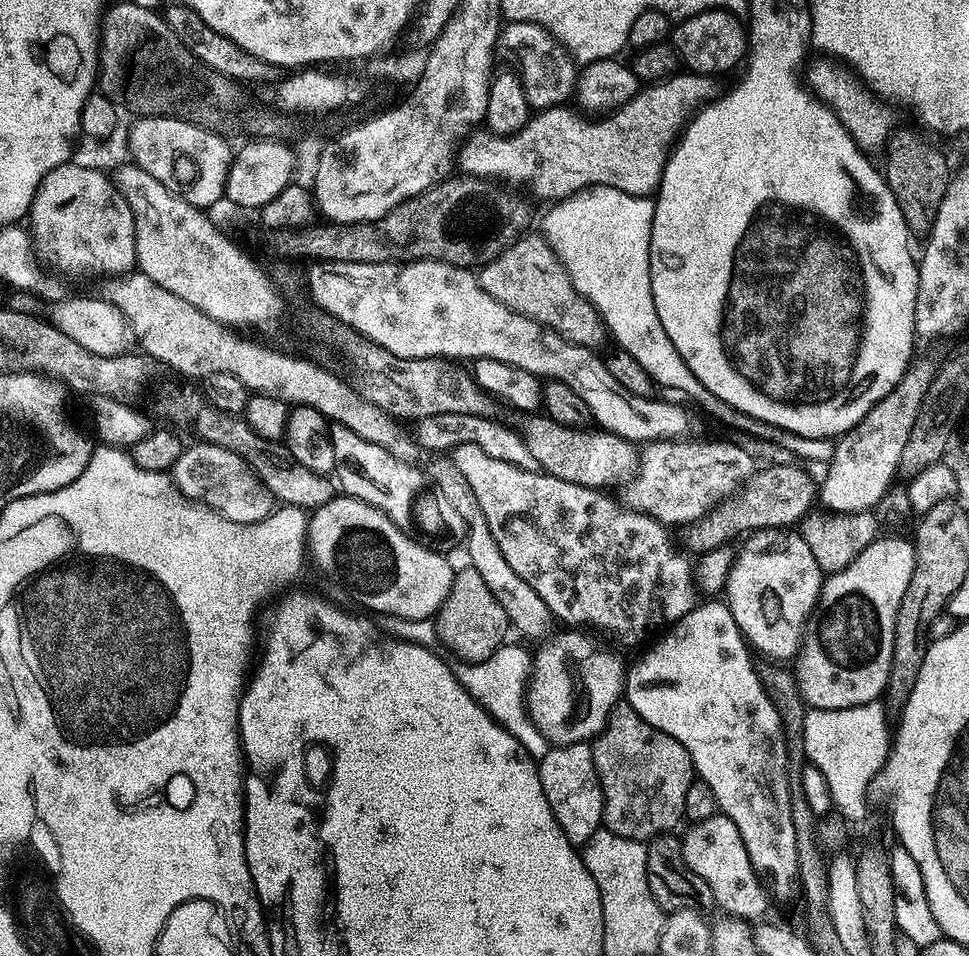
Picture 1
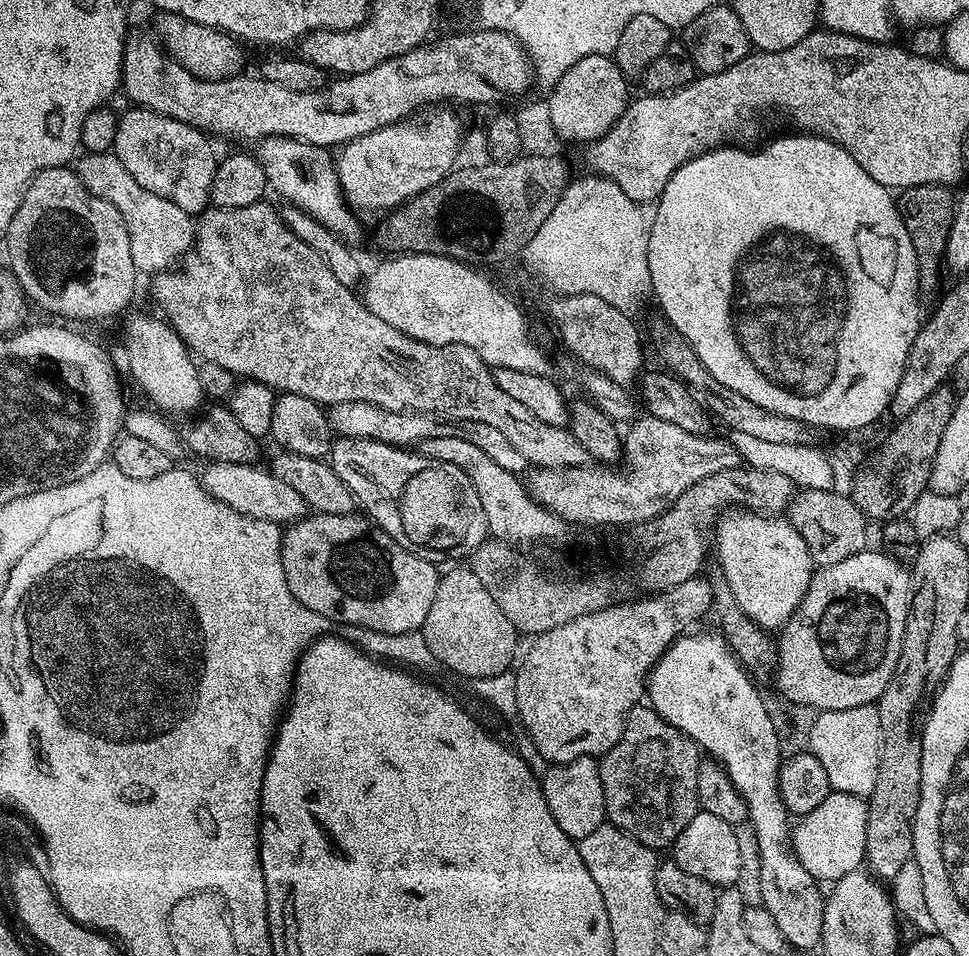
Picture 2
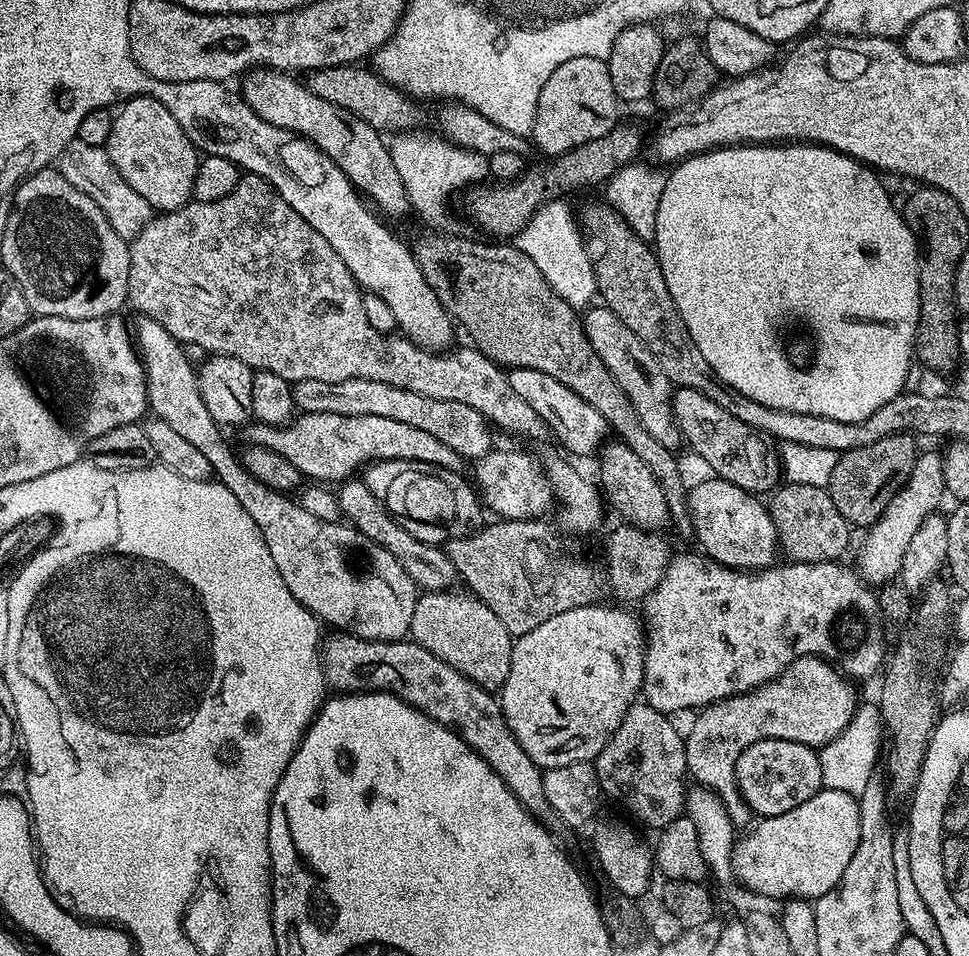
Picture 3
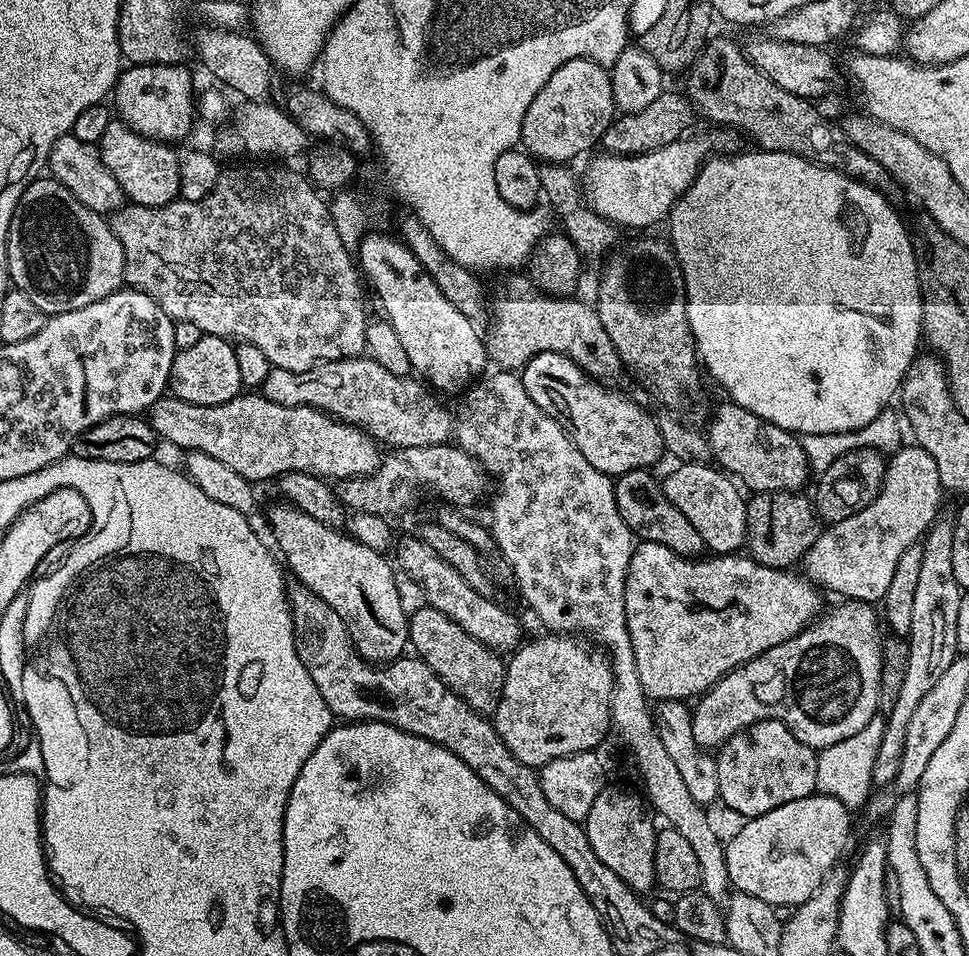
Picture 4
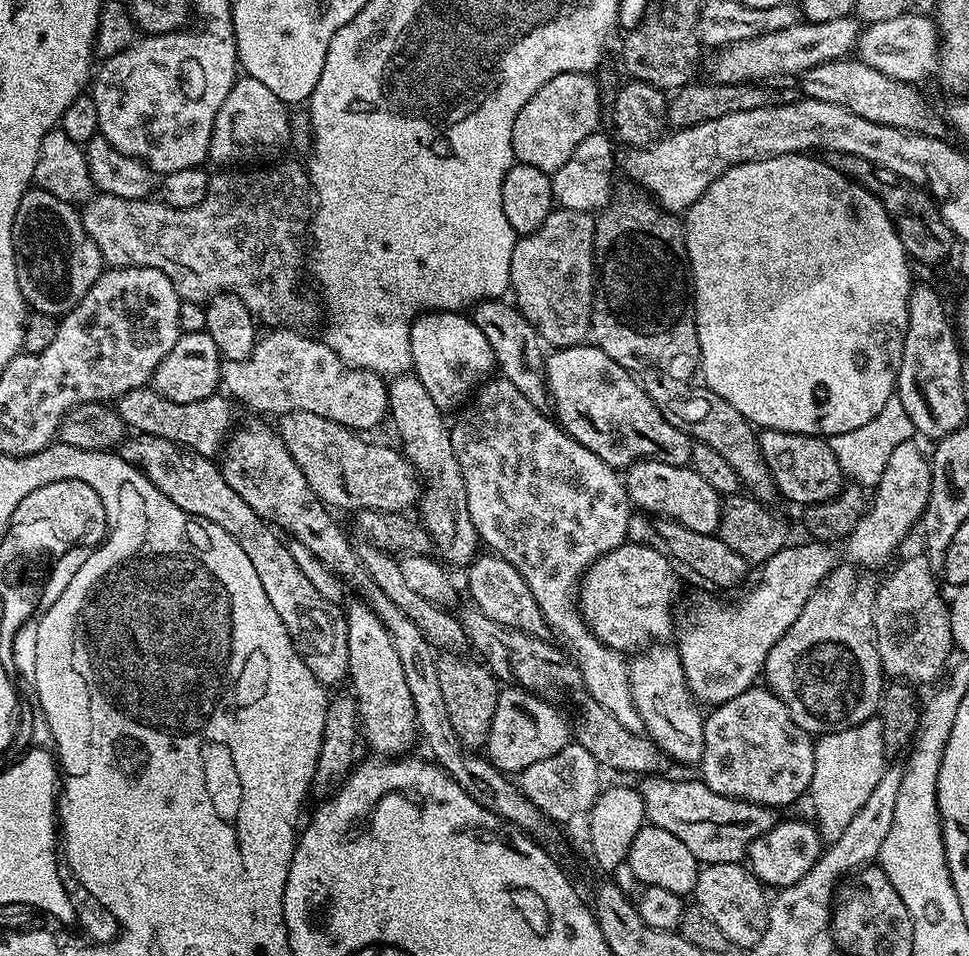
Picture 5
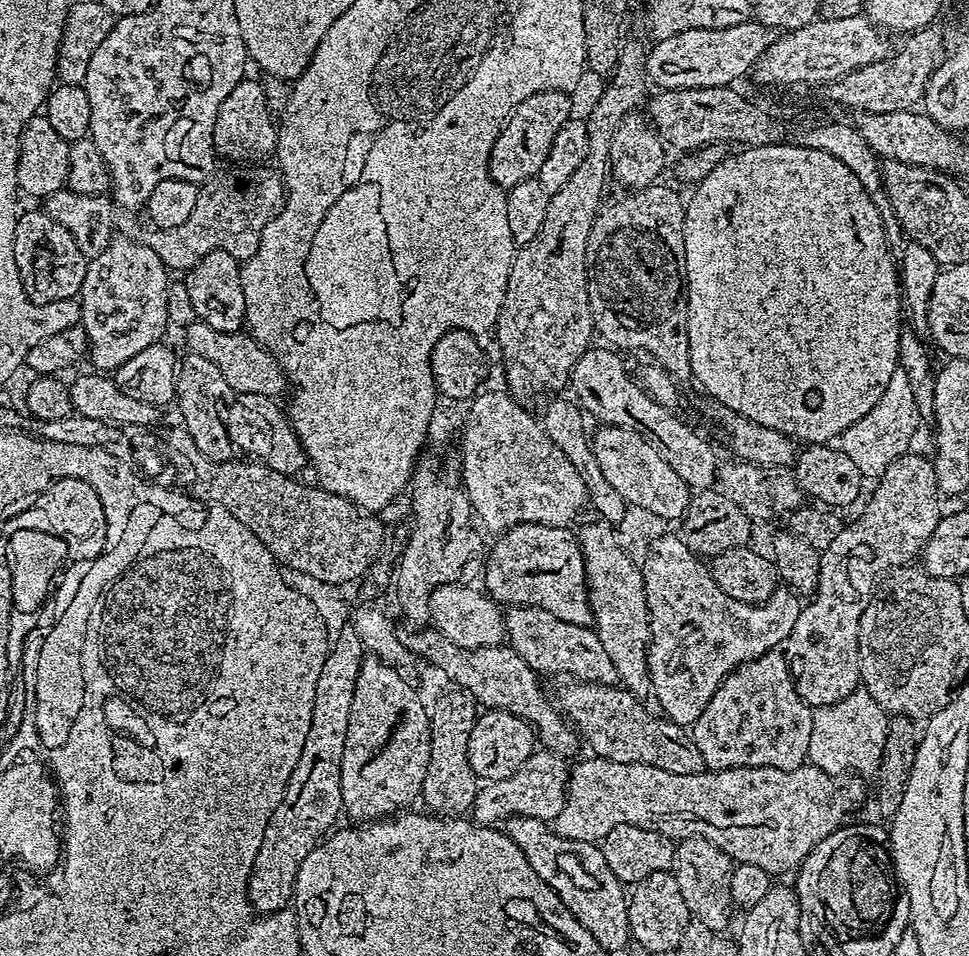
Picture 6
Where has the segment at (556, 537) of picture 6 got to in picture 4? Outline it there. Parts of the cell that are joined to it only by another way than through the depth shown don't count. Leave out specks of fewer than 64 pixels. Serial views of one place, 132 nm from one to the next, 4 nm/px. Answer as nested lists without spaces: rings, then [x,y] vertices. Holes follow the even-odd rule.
[[[658,542],[637,543],[626,574],[624,601],[630,646],[634,646],[634,662],[638,662],[642,690],[652,702],[688,702],[703,696],[727,672],[794,638],[812,623],[822,611],[820,596],[821,589],[799,571],[762,566],[748,554],[689,558],[666,550],[666,546]]]

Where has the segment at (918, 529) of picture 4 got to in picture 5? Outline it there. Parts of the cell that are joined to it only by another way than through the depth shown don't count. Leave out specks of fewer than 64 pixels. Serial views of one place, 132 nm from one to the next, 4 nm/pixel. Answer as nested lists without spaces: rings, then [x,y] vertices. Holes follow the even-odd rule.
[[[916,442],[898,446],[898,450],[890,454],[890,462],[886,462],[886,470],[875,489],[876,497],[873,500],[871,497],[852,535],[847,537],[847,559],[864,570],[873,570],[879,564],[886,563],[895,554],[896,547],[907,538],[908,531],[919,525],[928,505],[931,485],[932,466],[926,452]],[[789,543],[770,559],[763,561],[764,577],[745,600],[724,605],[720,600],[700,600],[684,620],[684,637],[678,643],[688,688],[697,701],[708,706],[738,698],[761,679],[764,663],[774,650],[778,638],[794,626],[802,606],[812,591],[837,567],[836,552],[831,543]]]

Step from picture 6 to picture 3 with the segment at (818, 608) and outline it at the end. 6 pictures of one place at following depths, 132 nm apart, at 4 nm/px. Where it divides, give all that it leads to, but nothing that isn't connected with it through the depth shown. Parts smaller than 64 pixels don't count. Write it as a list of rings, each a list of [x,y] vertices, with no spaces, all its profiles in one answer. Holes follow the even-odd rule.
[[[800,656],[793,664],[788,664],[773,680],[766,681],[748,692],[737,692],[735,696],[727,696],[725,700],[717,700],[707,708],[695,713],[696,721],[689,726],[684,736],[684,753],[689,777],[699,787],[708,788],[724,803],[726,814],[732,819],[733,825],[751,825],[754,813],[748,803],[740,797],[740,787],[737,786],[736,763],[740,752],[753,740],[797,740],[799,744],[809,744],[819,749],[846,728],[850,718],[856,713],[858,699],[856,688],[851,679],[840,671],[835,663],[819,656]]]

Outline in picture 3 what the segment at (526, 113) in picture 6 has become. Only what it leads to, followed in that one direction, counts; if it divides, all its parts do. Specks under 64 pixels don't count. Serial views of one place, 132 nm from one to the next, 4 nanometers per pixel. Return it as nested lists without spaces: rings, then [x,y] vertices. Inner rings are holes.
[[[598,56],[570,58],[570,62],[562,62],[562,66],[546,78],[546,86],[542,86],[542,94],[538,94],[531,139],[536,148],[540,147],[547,154],[569,152],[571,148],[594,142],[594,138],[606,136],[621,119],[620,107],[622,101],[614,90],[607,59]]]

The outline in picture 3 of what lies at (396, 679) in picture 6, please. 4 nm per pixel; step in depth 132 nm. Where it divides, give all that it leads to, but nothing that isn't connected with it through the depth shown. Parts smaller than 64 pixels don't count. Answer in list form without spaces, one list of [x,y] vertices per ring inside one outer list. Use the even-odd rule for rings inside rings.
[[[137,315],[135,319],[134,343],[140,353],[140,361],[144,363],[144,381],[146,382],[146,390],[148,391],[148,407],[151,415],[155,417],[155,419],[166,422],[166,426],[171,426],[178,435],[182,438],[186,438],[186,442],[191,442],[210,462],[213,477],[215,477],[222,486],[226,486],[226,490],[230,490],[234,494],[234,498],[238,498],[238,502],[242,502],[242,510],[246,510],[246,514],[250,514],[250,518],[254,518],[254,522],[258,526],[258,530],[262,534],[266,546],[270,550],[270,558],[274,558],[274,566],[278,566],[278,574],[282,574],[282,582],[286,582],[286,590],[290,590],[290,594],[294,594],[294,598],[298,598],[301,608],[307,608],[309,613],[321,622],[327,622],[327,620],[329,620],[329,622],[336,627],[334,629],[343,630],[345,633],[352,633],[362,639],[386,641],[405,639],[405,637],[409,635],[408,627],[410,626],[410,618],[414,618],[414,606],[416,605],[418,589],[415,582],[410,578],[410,574],[404,569],[402,562],[400,562],[394,554],[390,554],[390,550],[386,550],[381,544],[376,544],[370,538],[366,538],[357,528],[351,527],[344,522],[326,522],[322,518],[314,518],[314,514],[310,514],[310,510],[306,510],[289,495],[276,492],[274,489],[266,487],[262,482],[258,482],[258,478],[254,478],[250,474],[250,470],[246,470],[246,466],[242,466],[237,451],[233,451],[231,446],[224,441],[224,436],[220,433],[223,432],[221,425],[216,424],[214,418],[210,418],[210,410],[206,410],[206,402],[202,402],[197,369],[186,360],[186,355],[183,354],[180,341],[175,340],[158,322],[154,322],[154,318]]]

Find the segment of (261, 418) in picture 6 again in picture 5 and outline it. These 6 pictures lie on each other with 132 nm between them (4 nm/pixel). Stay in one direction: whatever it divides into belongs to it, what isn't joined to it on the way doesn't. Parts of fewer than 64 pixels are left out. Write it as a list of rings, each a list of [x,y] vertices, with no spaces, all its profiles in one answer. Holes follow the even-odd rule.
[[[306,410],[287,412],[279,417],[278,431],[286,450],[290,450],[290,458],[298,462],[306,482],[310,482],[310,490],[329,509],[349,508],[352,514],[357,512],[398,512],[403,513],[408,507],[415,505],[420,499],[422,480],[412,464],[404,457],[403,451],[387,448],[384,444],[371,444],[368,438],[357,434],[353,429],[342,426],[330,418],[322,418],[322,414],[310,414]]]

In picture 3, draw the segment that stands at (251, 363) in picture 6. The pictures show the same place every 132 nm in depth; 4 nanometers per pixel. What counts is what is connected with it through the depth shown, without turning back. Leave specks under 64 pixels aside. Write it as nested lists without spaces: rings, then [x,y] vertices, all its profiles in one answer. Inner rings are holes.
[[[354,378],[337,384],[297,380],[292,393],[296,399],[296,407],[301,413],[329,412],[343,416],[374,414],[382,418],[394,418],[398,422],[418,426],[418,430],[426,430],[428,434],[434,434],[468,462],[479,460],[494,448],[493,429],[484,419],[483,414],[474,410],[474,406],[466,406],[466,402],[428,398],[426,394],[414,394],[414,390],[406,390],[398,386],[390,386],[386,382],[374,382],[366,378]]]

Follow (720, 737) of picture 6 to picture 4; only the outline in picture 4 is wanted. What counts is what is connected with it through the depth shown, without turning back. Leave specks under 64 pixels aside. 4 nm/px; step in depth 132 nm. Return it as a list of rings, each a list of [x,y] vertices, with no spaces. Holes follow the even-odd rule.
[[[763,720],[751,728],[731,736],[726,743],[720,745],[715,753],[718,766],[719,803],[724,803],[732,812],[741,818],[751,818],[766,814],[775,807],[785,806],[795,799],[806,798],[816,792],[818,778],[817,749],[806,746],[788,729],[781,720]]]

